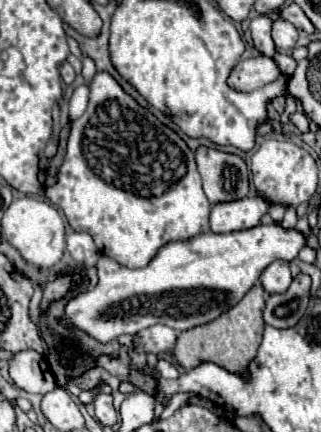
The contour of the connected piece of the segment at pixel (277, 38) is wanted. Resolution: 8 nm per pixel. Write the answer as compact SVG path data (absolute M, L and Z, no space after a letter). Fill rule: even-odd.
M278 18L274 22L274 26L272 26L272 38L274 38L274 44L278 48L282 48L282 50L294 48L296 46L296 40L298 40L298 30L290 22Z

